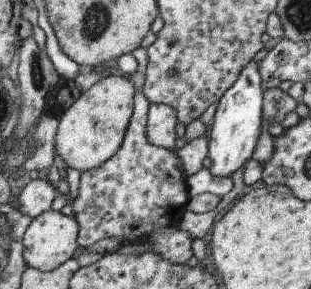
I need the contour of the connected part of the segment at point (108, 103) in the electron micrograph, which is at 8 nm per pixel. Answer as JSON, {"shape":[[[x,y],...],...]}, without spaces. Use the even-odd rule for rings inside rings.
{"shape":[[[102,75],[68,109],[61,112],[54,135],[54,153],[62,159],[67,170],[76,169],[84,173],[98,169],[120,149],[132,114],[133,98],[134,88],[128,78]]]}

